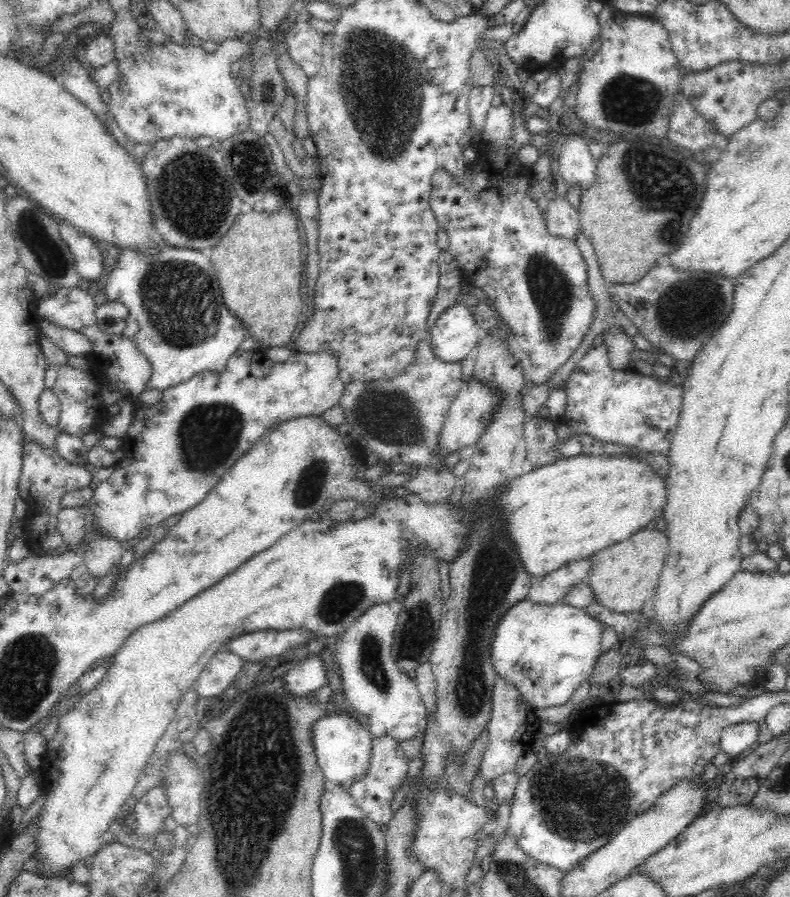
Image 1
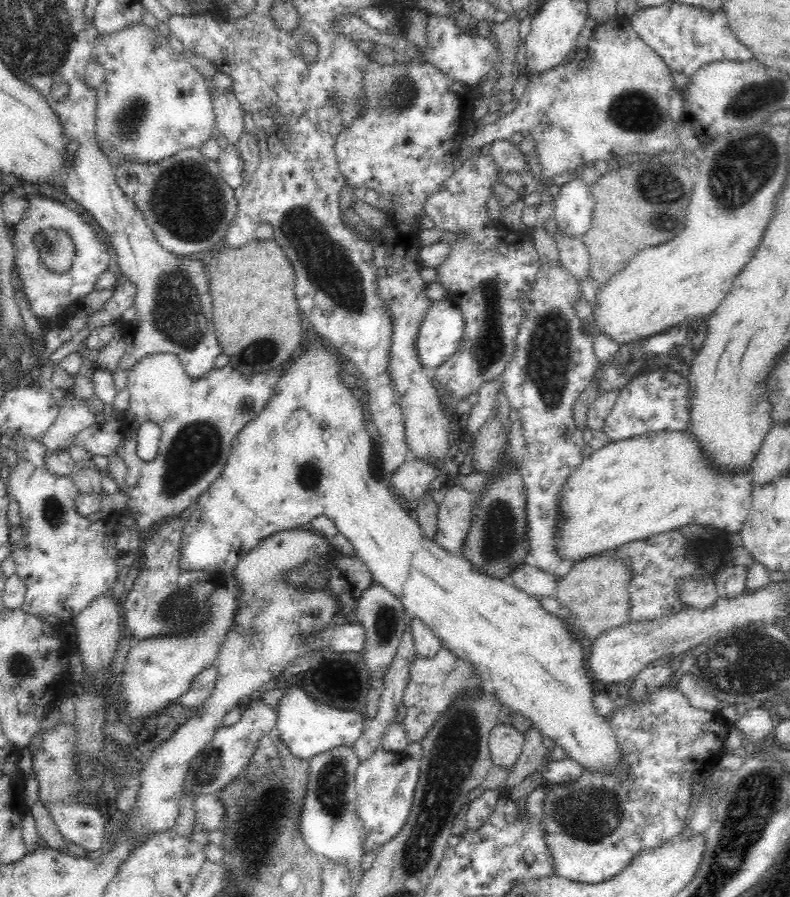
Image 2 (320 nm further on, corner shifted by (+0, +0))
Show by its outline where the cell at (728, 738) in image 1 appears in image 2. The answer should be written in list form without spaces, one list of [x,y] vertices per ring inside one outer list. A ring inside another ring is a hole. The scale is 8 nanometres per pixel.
[[[763,706],[756,708],[746,707],[740,711],[734,722],[736,730],[748,738],[749,742],[755,743],[764,740],[772,730],[772,715]]]

